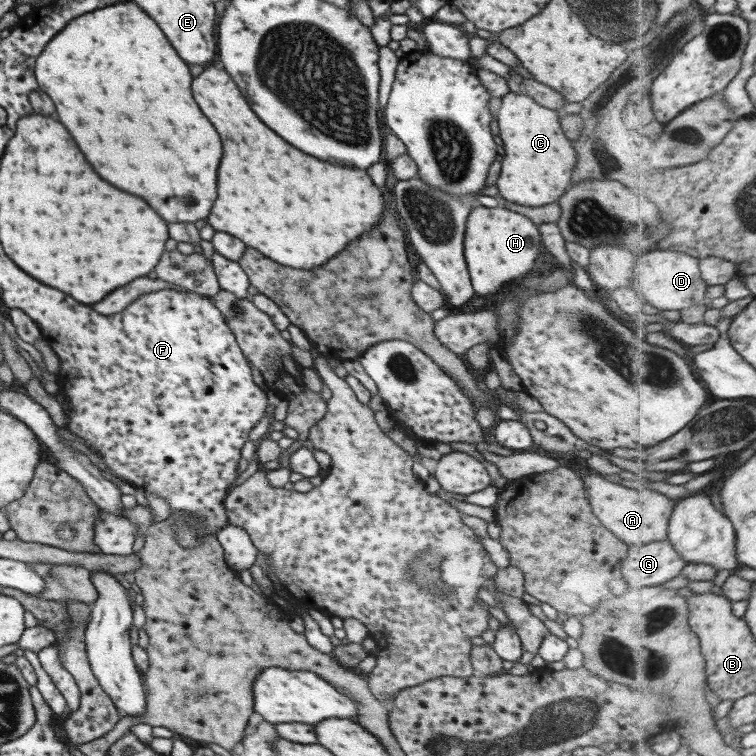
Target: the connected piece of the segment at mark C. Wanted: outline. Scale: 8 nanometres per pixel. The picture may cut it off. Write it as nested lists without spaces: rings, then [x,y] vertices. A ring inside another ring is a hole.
[[[507,91],[494,108],[499,138],[503,142],[501,174],[495,182],[499,196],[503,200],[515,202],[521,206],[545,206],[556,202],[565,192],[569,174],[574,169],[577,157],[572,141],[561,130],[560,113],[550,108],[539,106],[530,96],[523,92]],[[537,176],[537,178],[523,178]]]

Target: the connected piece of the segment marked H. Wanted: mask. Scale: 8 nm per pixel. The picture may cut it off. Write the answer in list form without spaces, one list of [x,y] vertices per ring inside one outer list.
[[[475,208],[465,224],[463,256],[469,270],[469,280],[474,294],[490,302],[498,299],[499,292],[523,278],[535,264],[535,256],[541,250],[539,234],[535,226],[522,214],[513,214],[505,208]]]

